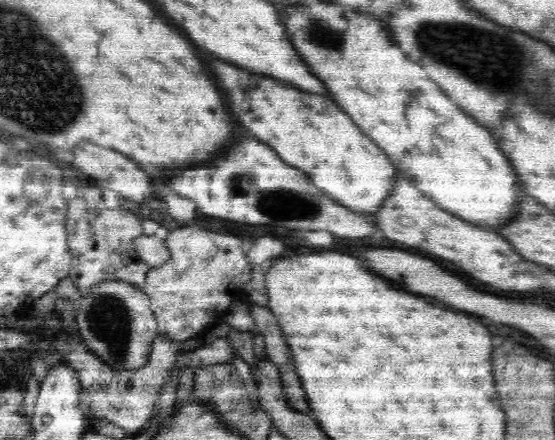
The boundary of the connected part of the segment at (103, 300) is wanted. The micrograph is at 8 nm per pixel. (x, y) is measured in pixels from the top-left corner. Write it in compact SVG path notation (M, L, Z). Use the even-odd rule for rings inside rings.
M104 280L96 284L76 305L76 327L81 343L102 358L114 372L136 370L148 362L152 340L158 337L158 323L148 295L124 281Z

